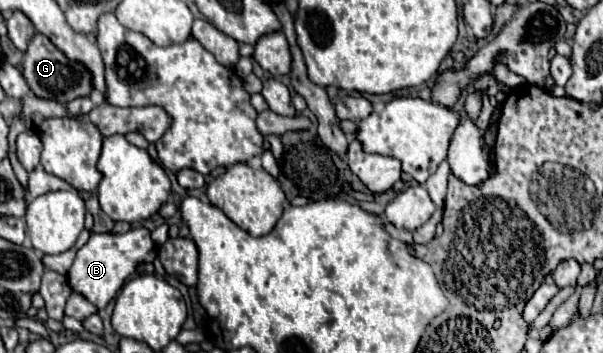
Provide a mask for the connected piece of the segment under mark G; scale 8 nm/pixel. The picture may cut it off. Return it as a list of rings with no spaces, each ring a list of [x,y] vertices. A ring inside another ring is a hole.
[[[36,33],[28,45],[28,51],[24,55],[22,63],[22,75],[30,87],[30,91],[40,97],[40,99],[54,99],[60,103],[70,103],[78,97],[90,97],[94,83],[92,83],[92,73],[88,71],[86,65],[80,61],[68,59],[46,35]]]

